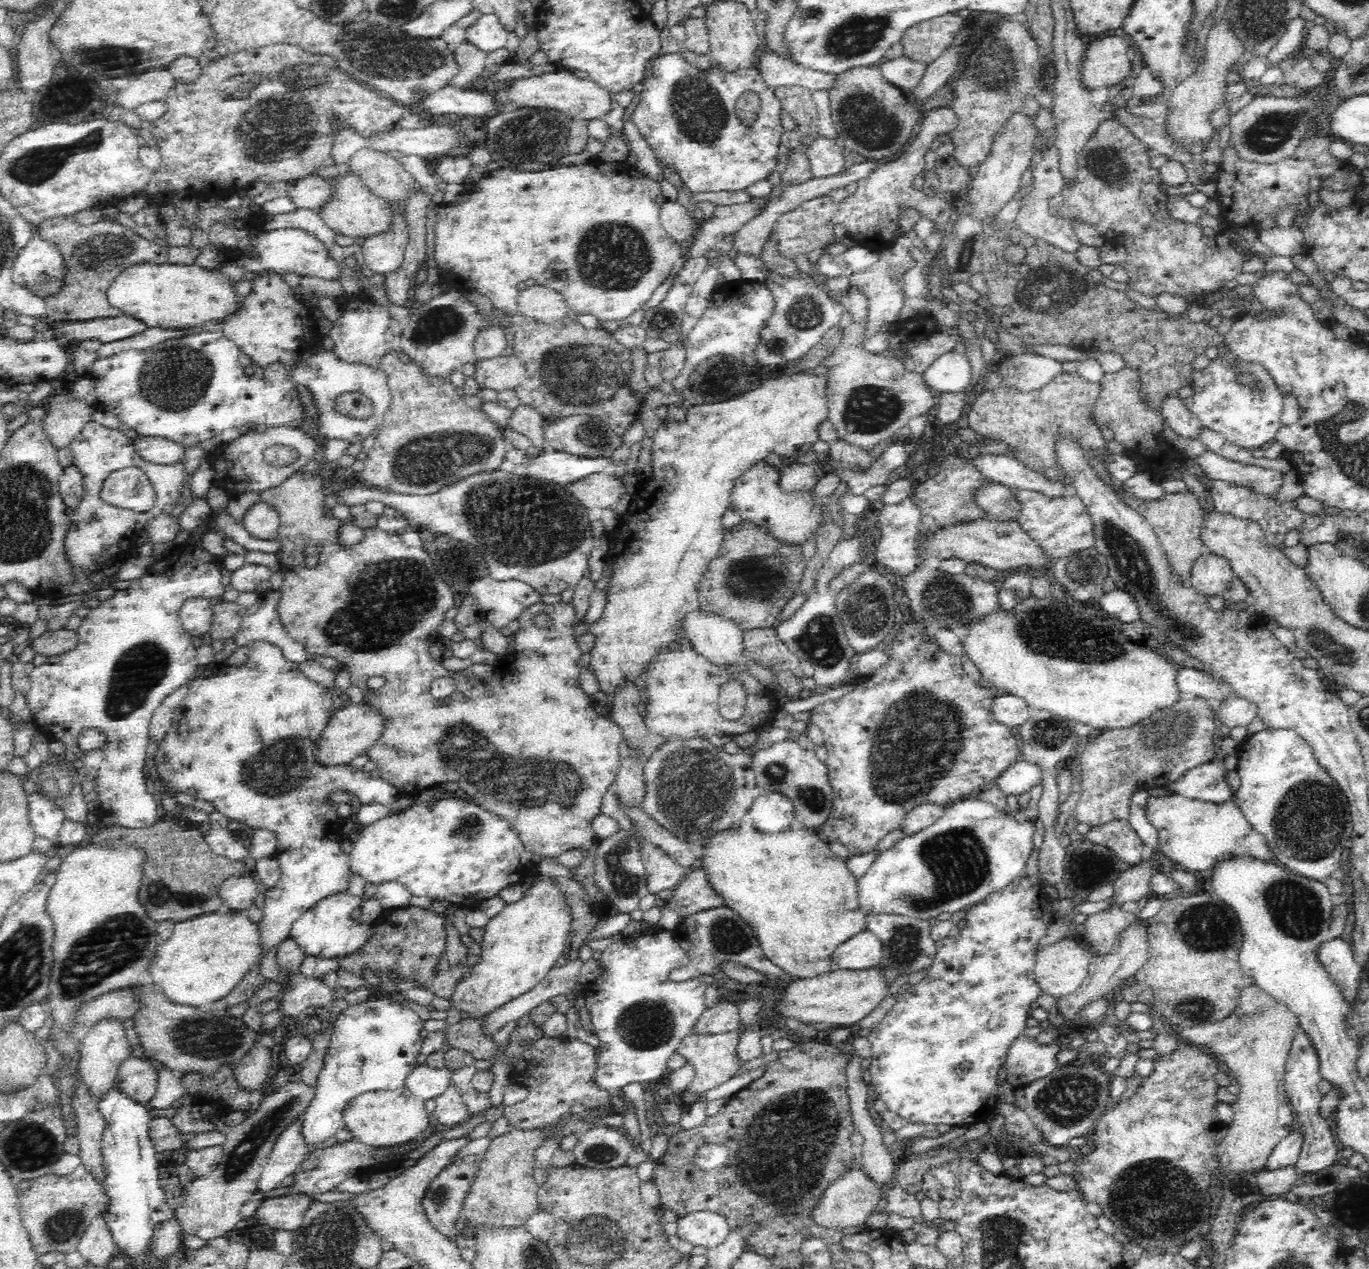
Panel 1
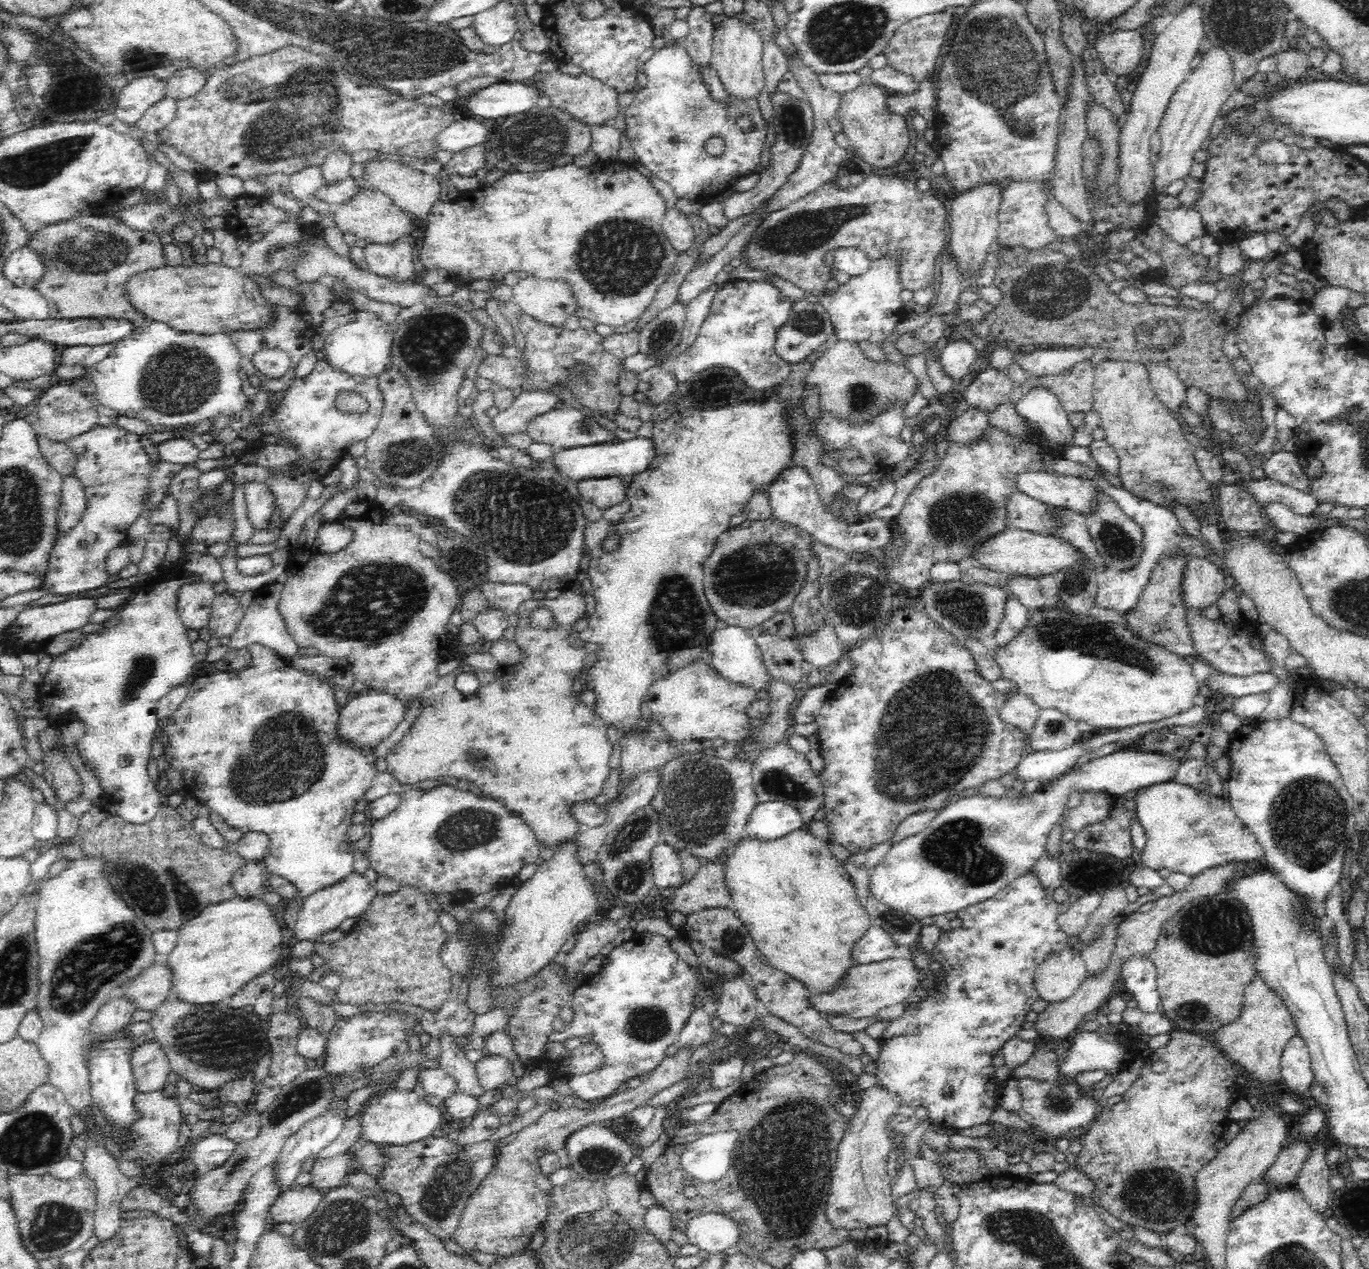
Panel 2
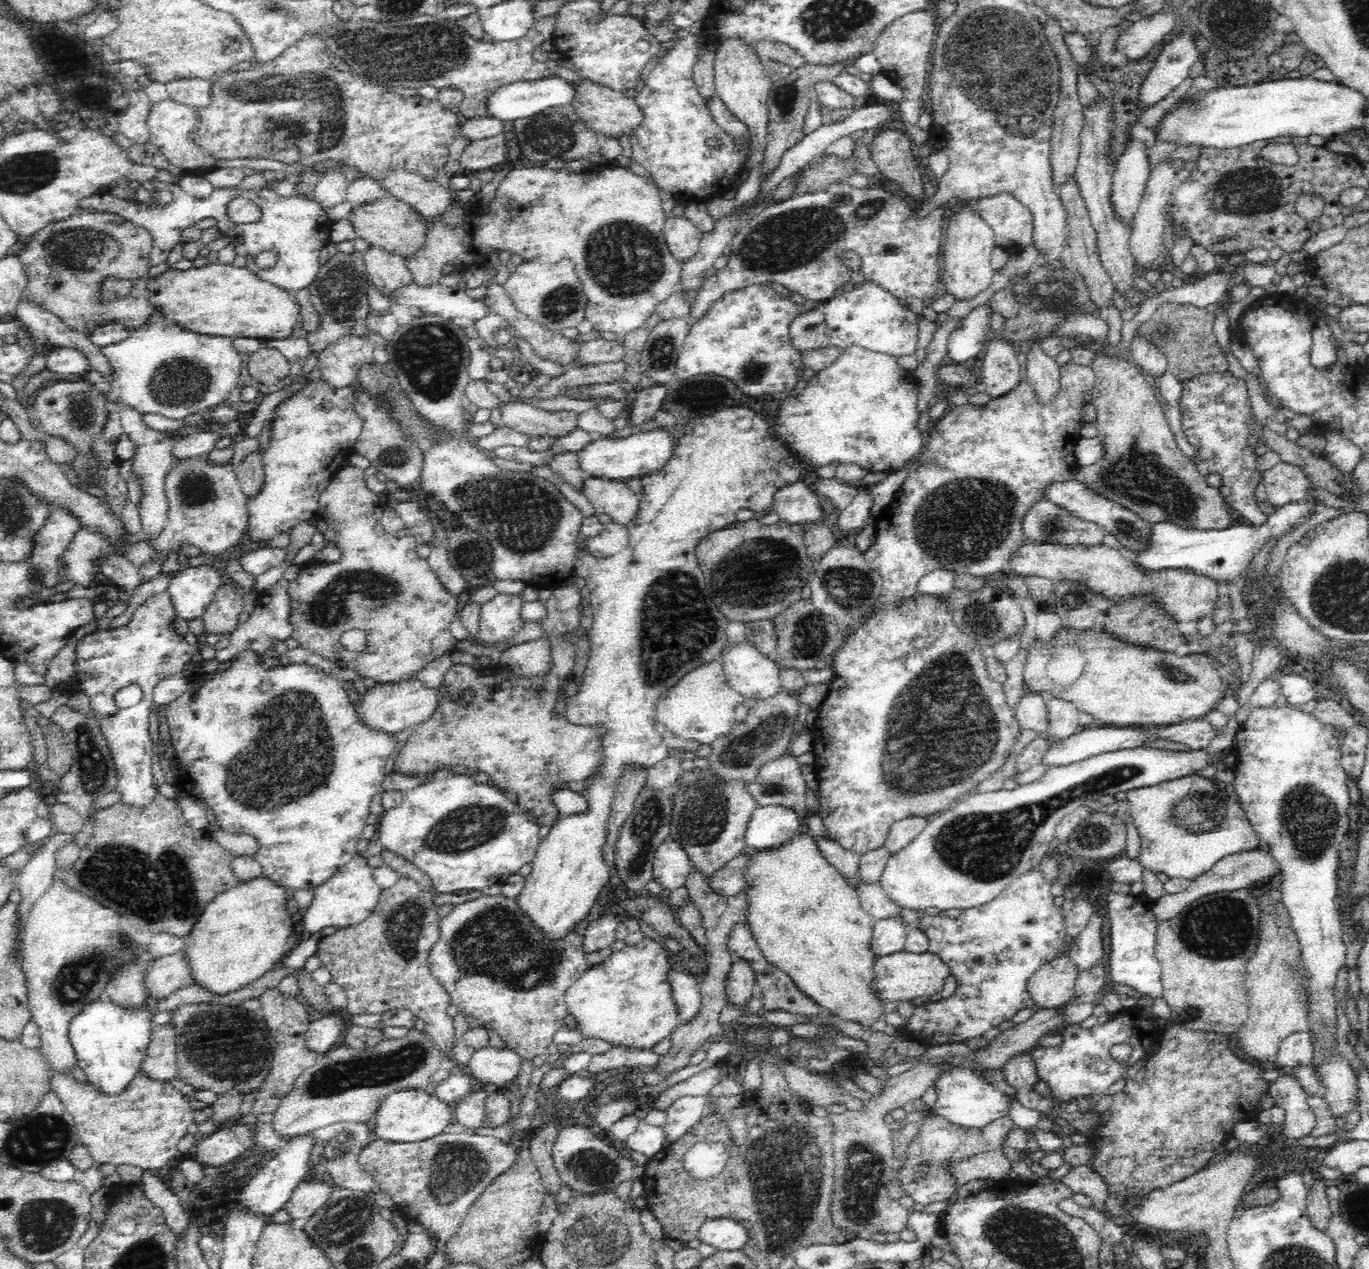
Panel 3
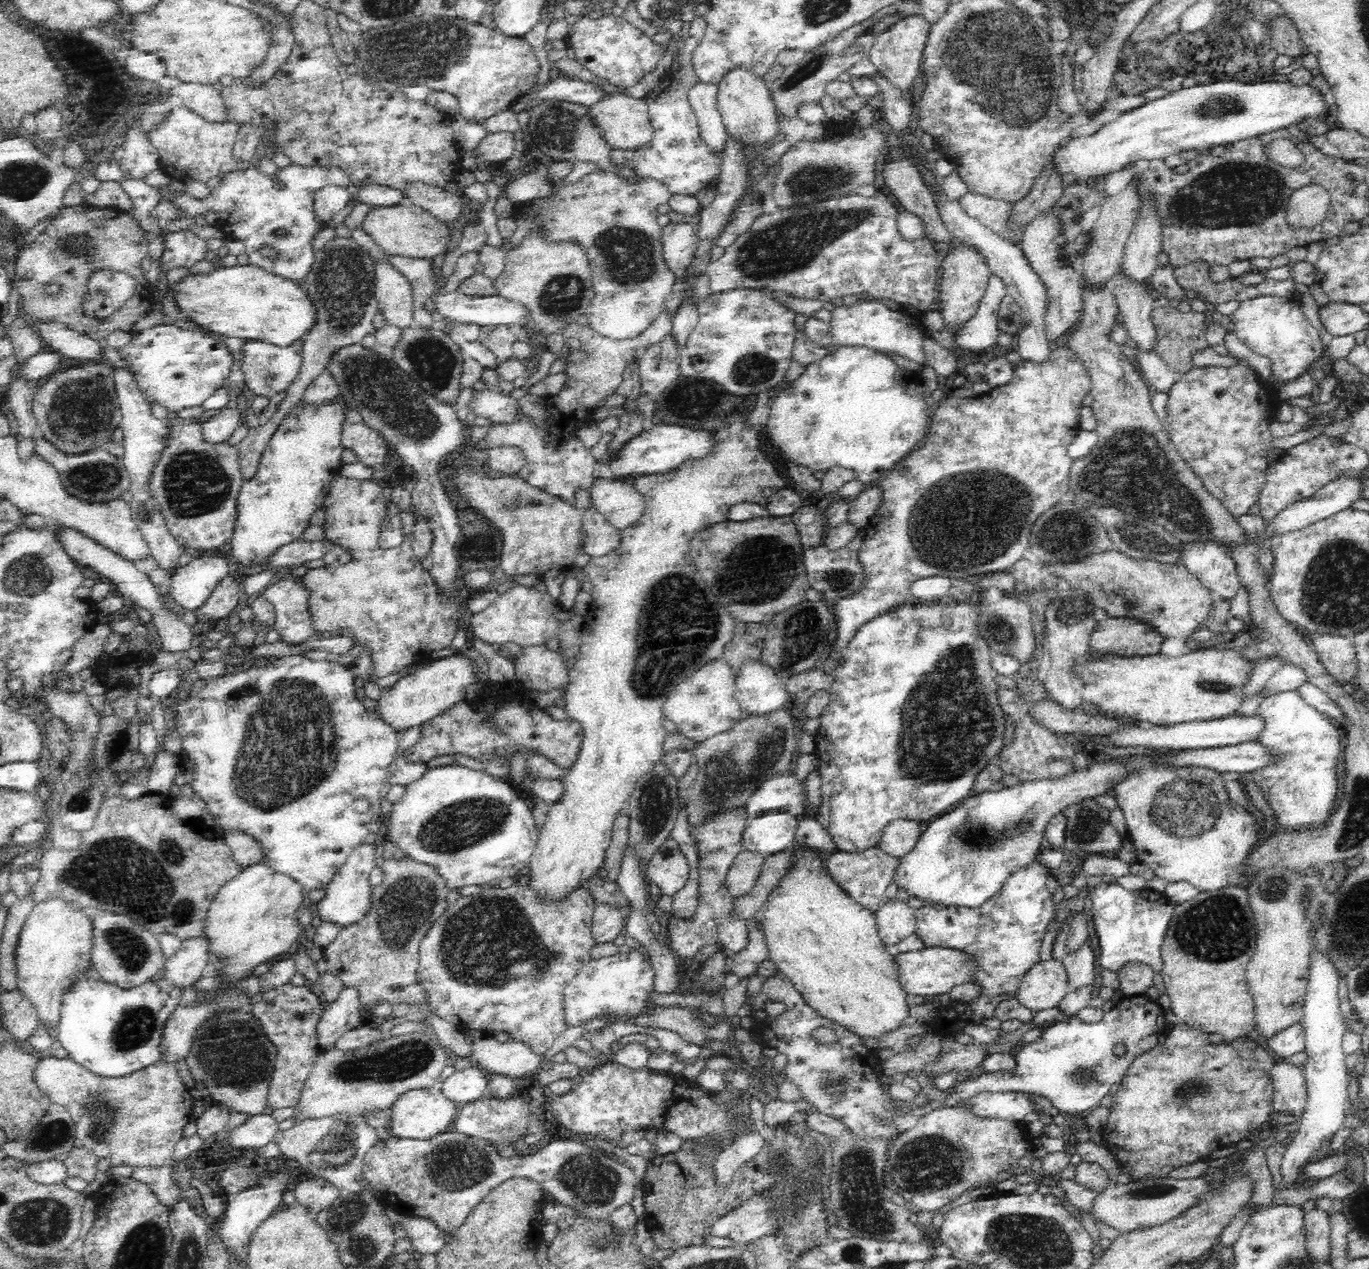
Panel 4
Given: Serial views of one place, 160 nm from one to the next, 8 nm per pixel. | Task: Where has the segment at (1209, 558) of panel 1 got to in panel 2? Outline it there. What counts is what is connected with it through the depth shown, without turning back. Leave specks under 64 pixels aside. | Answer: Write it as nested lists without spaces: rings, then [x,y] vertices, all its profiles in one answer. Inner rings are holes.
[[[1190,558],[1183,576],[1184,601],[1189,608],[1205,610],[1217,604],[1228,589],[1224,572],[1207,558]]]

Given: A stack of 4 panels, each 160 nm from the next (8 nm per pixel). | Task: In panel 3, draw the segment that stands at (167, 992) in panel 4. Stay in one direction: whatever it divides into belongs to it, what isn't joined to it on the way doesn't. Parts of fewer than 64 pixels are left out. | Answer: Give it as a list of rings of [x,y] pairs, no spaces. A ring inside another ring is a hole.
[[[107,1000],[90,1002],[70,1026],[70,1041],[77,1055],[76,1064],[88,1075],[90,1082],[107,1097],[122,1095],[140,1071],[152,1034],[155,1006],[140,1011],[126,1011]]]

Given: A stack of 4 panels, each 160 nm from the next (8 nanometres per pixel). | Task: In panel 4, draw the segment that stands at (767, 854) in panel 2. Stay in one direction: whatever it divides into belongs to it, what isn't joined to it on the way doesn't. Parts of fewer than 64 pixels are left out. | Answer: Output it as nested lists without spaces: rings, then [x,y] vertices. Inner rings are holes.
[[[796,845],[792,851],[795,854],[789,869],[770,891],[755,919],[767,946],[767,958],[794,985],[806,1005],[818,1011],[823,1018],[830,1018],[866,1038],[900,1028],[910,1017],[910,1007],[906,1001],[908,994],[902,992],[895,976],[894,954],[880,940],[875,911],[856,901],[834,881],[826,869],[825,859],[818,855],[816,849]]]

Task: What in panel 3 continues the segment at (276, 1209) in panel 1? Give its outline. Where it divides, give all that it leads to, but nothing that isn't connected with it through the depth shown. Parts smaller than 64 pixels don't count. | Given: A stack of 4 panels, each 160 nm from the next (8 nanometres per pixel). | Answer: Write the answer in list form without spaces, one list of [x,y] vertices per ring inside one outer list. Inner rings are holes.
[[[316,1177],[310,1181],[302,1181],[292,1191],[288,1202],[283,1208],[290,1214],[292,1220],[296,1218],[310,1218],[318,1208],[328,1202],[332,1185]]]

